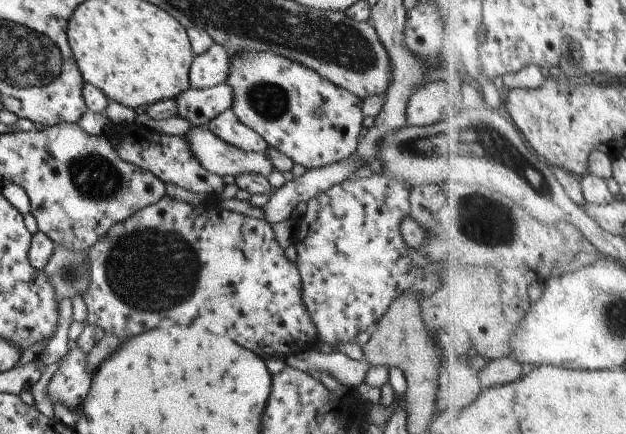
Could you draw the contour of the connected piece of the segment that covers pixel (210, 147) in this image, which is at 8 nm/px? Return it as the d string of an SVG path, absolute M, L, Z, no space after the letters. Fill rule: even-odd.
M206 125L190 128L183 137L194 159L205 171L217 177L228 175L236 178L238 175L254 173L268 179L268 175L274 171L265 154L244 152L230 146L215 137Z

